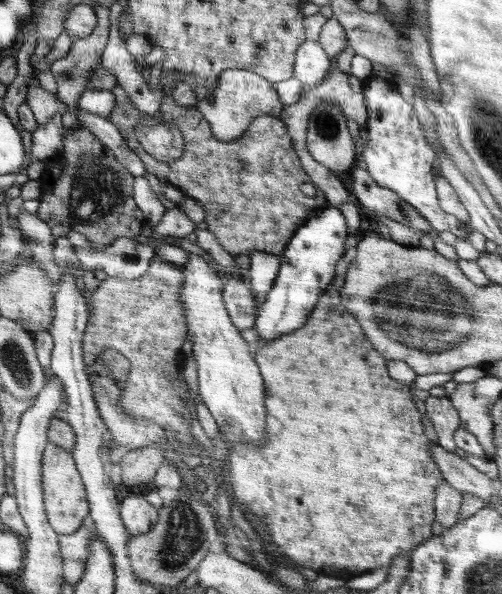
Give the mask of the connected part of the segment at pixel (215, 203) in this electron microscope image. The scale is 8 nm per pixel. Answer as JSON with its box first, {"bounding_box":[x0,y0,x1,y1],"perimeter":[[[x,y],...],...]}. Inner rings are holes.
{"bounding_box":[107,85,328,256],"perimeter":[[[116,85],[112,92],[116,104],[107,119],[118,127],[125,145],[141,159],[147,173],[164,178],[203,207],[208,230],[232,256],[254,251],[281,256],[297,229],[317,210],[328,207],[319,188],[316,188],[315,197],[307,197],[301,192],[301,185],[312,182],[291,145],[285,123],[279,118],[256,117],[242,137],[225,142],[212,137],[209,123],[196,107],[177,105],[164,87],[158,93],[160,112],[152,120],[137,111],[121,87]],[[166,121],[172,121],[181,130],[185,153],[173,162],[163,163],[143,151],[133,131],[136,125],[157,125]]]}

